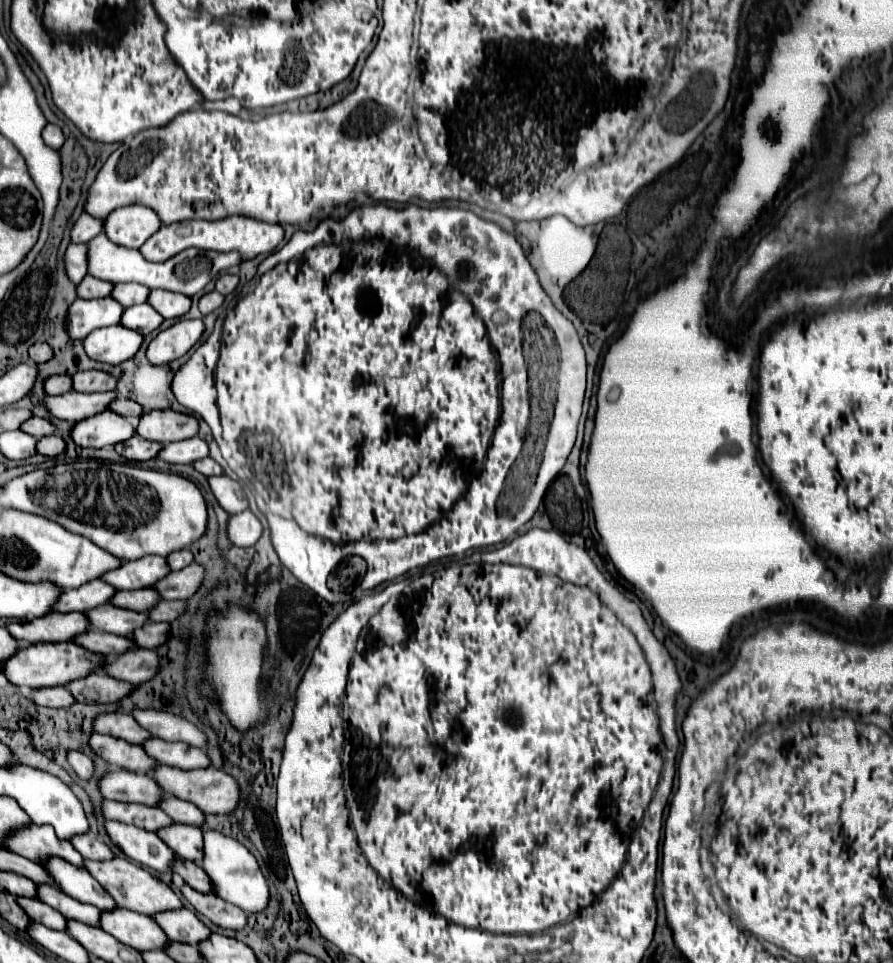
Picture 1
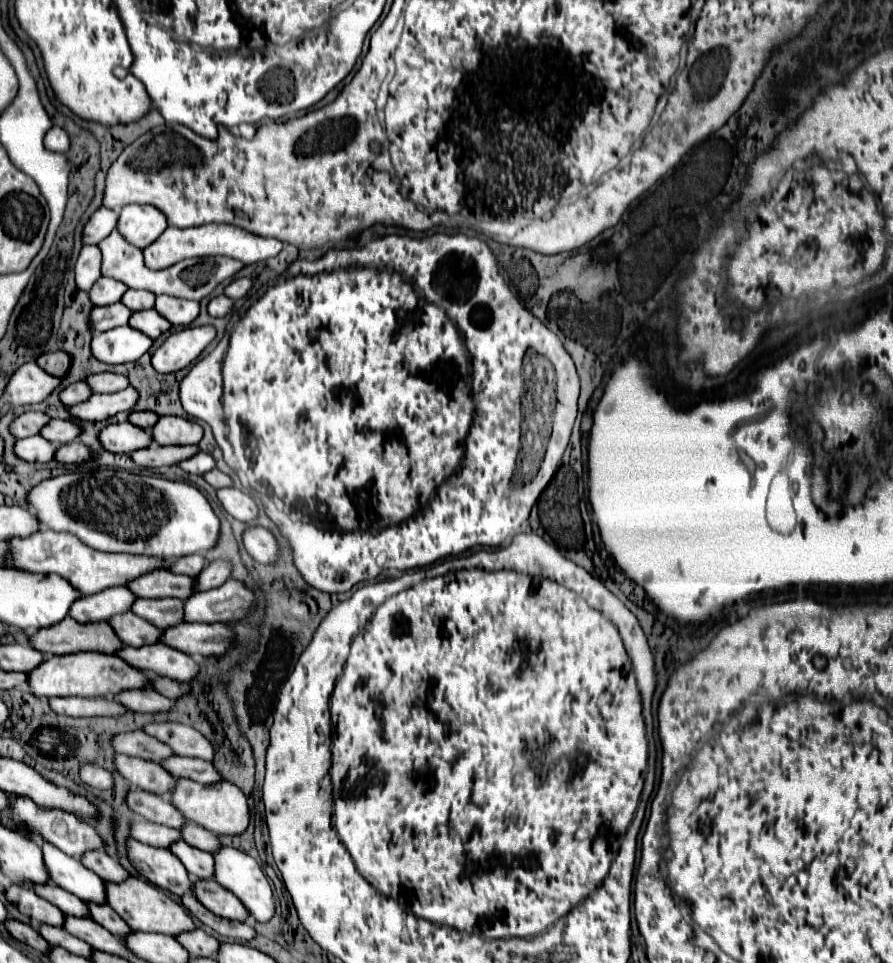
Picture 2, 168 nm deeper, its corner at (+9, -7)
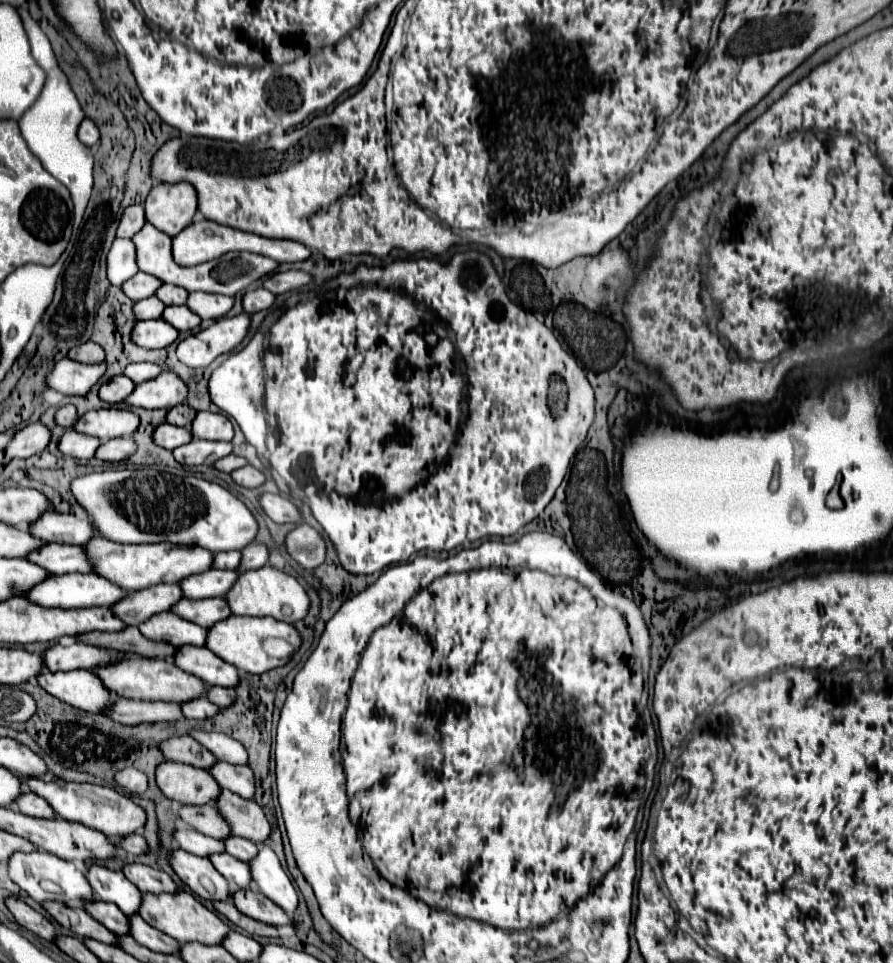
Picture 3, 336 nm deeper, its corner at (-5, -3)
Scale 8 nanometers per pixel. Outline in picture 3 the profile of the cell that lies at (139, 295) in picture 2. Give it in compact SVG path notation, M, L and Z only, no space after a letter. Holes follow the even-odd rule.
M162 285L156 291L156 297L160 301L164 301L166 305L184 305L188 299L188 291L182 287L176 287L176 285Z

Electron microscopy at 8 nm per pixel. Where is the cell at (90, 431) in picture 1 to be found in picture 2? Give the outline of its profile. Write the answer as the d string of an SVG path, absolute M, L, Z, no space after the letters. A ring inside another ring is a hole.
M110 423L98 433L98 441L106 451L130 453L152 443L152 435L146 429L134 427L132 423Z

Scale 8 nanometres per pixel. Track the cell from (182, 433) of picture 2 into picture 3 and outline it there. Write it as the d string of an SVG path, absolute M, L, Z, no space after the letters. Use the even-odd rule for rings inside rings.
M200 411L192 423L192 433L196 439L208 441L232 441L234 427L226 415Z

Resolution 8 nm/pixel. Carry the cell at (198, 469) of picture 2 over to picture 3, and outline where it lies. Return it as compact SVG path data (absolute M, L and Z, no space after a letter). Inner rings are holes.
M228 455L228 457L218 459L218 461L214 463L214 467L216 467L218 471L226 471L226 473L232 473L234 469L240 469L240 467L244 467L244 465L248 465L248 461L246 461L244 457L238 457L238 455Z

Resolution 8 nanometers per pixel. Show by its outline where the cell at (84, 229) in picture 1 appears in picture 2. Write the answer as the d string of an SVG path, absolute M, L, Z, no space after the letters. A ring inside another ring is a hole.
M100 207L84 225L82 229L82 243L84 245L96 245L100 243L100 239L108 237L112 229L116 229L116 221L118 221L118 211L110 211Z

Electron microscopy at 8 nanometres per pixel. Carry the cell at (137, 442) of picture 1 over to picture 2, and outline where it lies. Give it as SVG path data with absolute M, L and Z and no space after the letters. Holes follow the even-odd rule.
M152 443L152 447L144 447L140 451L128 453L128 457L142 467L162 467L162 465L176 465L182 459L188 459L198 451L196 445L186 445L186 447L162 447Z

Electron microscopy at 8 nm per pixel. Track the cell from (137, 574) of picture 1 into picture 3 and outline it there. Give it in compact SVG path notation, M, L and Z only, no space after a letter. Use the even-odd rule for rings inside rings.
M210 569L200 575L192 575L180 581L180 587L188 599L206 599L206 597L224 597L226 591L236 583L238 571Z

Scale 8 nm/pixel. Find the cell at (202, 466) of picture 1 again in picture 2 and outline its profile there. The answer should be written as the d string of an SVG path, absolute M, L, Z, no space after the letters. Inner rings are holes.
M212 469L212 471L208 471L208 473L204 473L202 475L204 477L204 481L208 481L214 489L222 489L222 487L232 487L232 481L230 481L230 477L226 475L226 473L222 473L222 471L218 471L218 469Z

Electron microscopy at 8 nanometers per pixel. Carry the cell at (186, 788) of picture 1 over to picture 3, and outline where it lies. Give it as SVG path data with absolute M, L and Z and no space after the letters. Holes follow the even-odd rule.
M222 791L218 797L218 809L232 827L232 835L264 843L270 837L270 823L256 801L246 801L232 791Z

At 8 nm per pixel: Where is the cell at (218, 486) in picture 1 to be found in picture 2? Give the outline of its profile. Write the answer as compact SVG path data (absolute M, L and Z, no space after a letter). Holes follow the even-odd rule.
M236 487L218 489L218 501L224 507L224 511L238 521L252 523L258 515L258 505L254 503L254 499Z

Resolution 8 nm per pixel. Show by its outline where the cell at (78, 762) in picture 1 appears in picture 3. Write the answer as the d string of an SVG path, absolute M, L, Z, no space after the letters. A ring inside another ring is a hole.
M128 767L124 771L118 771L116 783L122 785L126 791L138 793L138 795L142 795L148 789L148 777L142 771L134 769L134 767Z

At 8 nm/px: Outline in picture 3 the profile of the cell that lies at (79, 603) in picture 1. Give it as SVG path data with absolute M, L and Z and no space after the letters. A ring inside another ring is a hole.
M154 585L130 593L126 599L118 601L112 611L124 619L124 623L138 627L152 615L170 611L180 599L184 599L184 595L178 585Z

